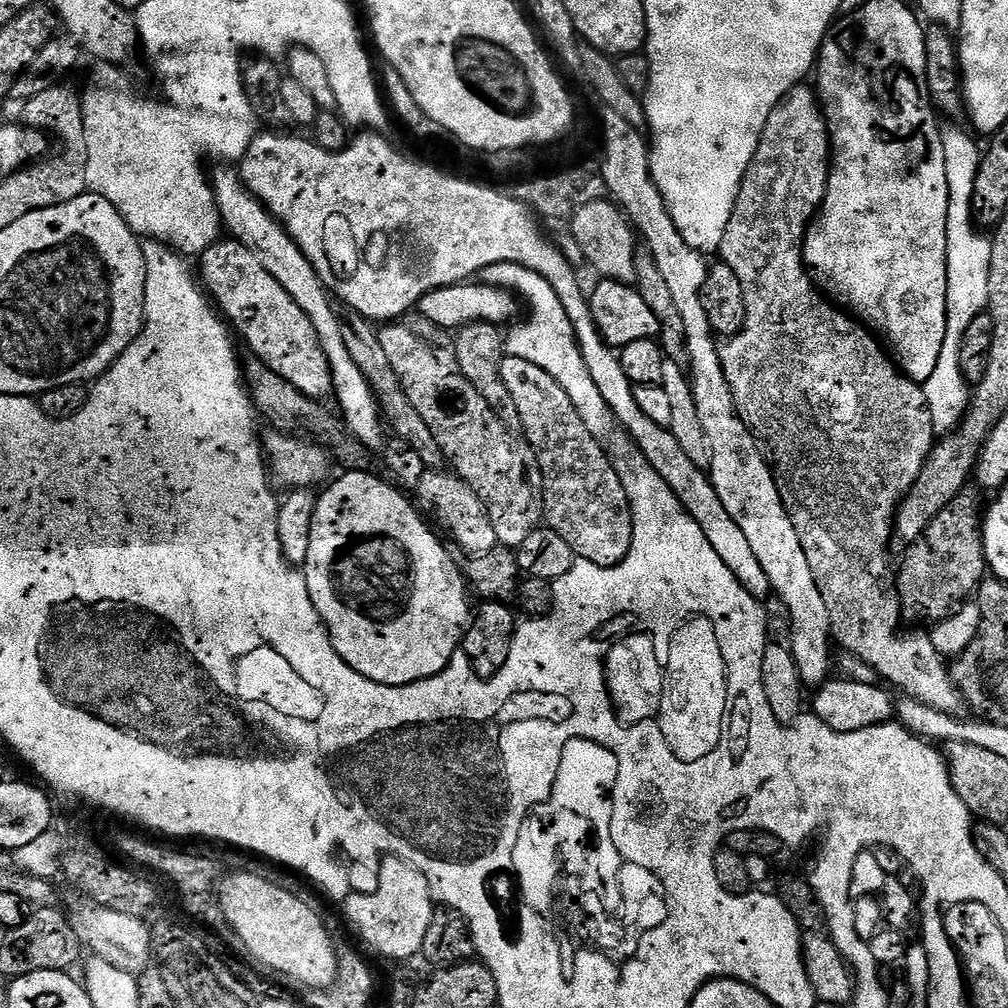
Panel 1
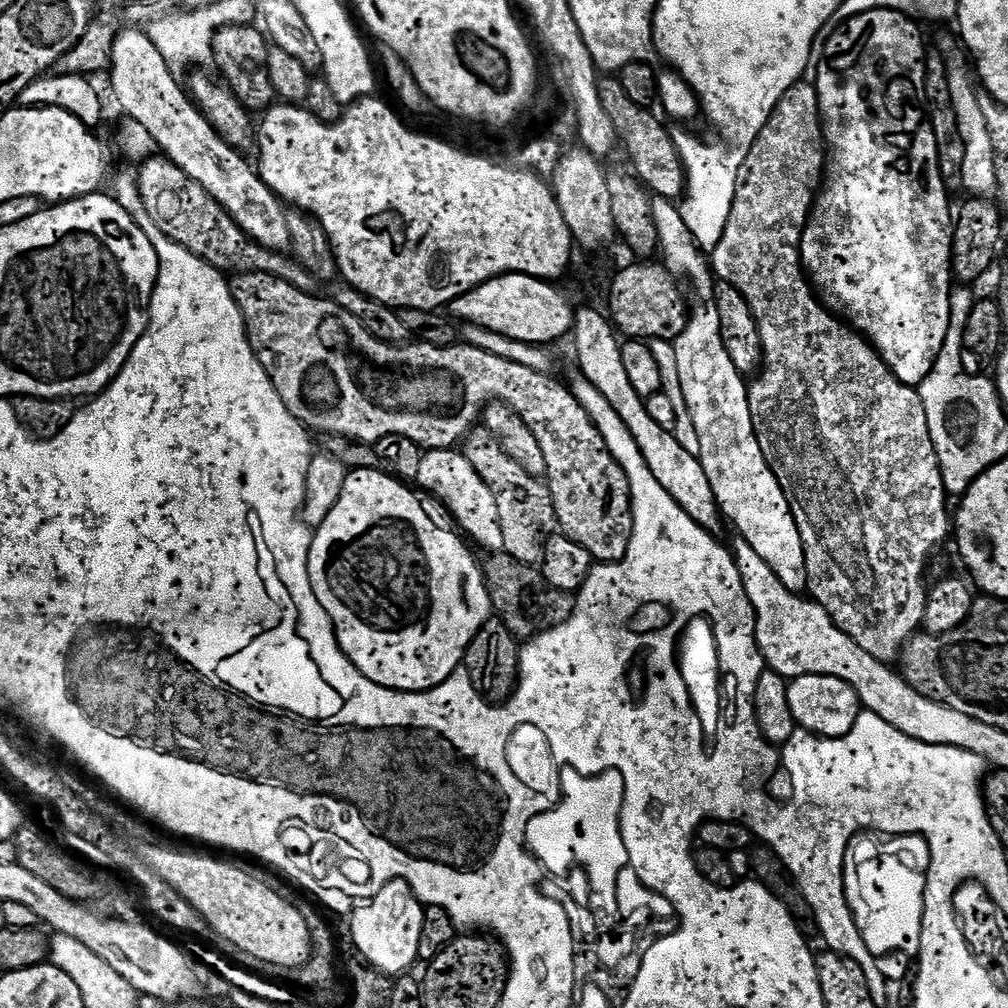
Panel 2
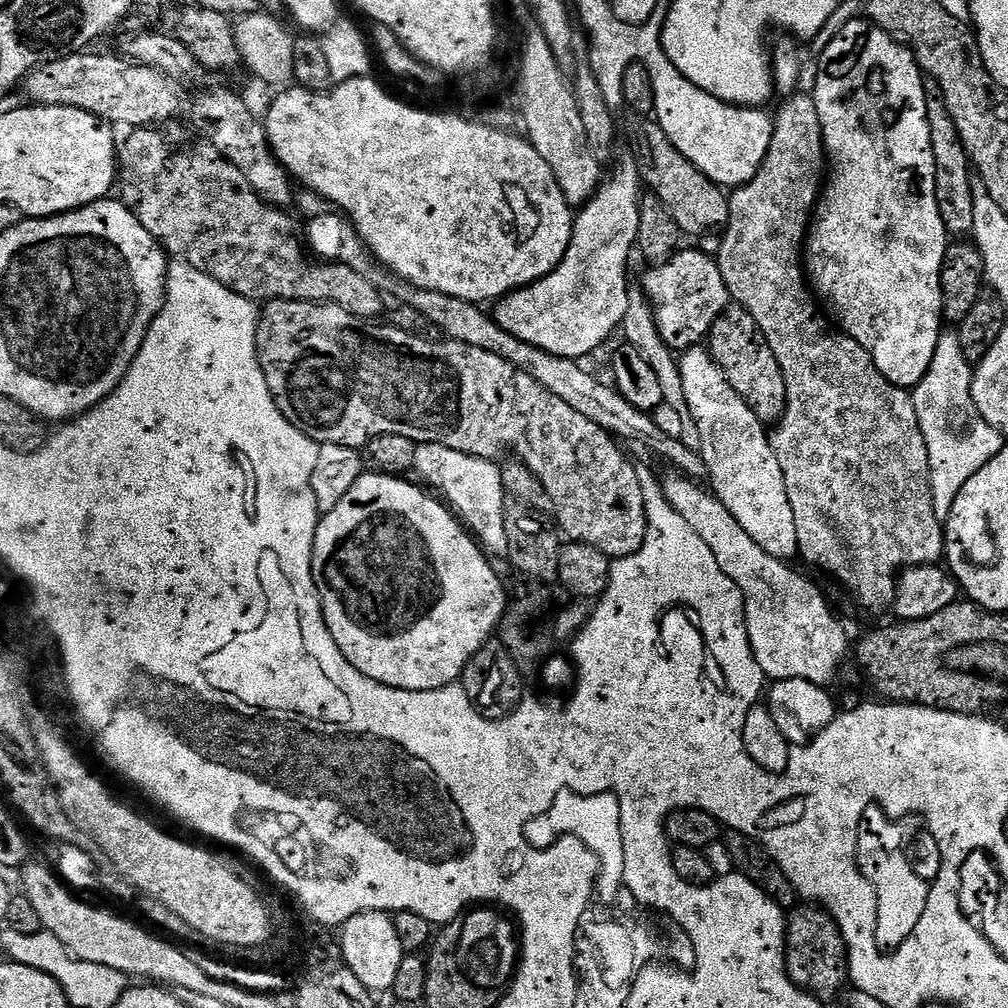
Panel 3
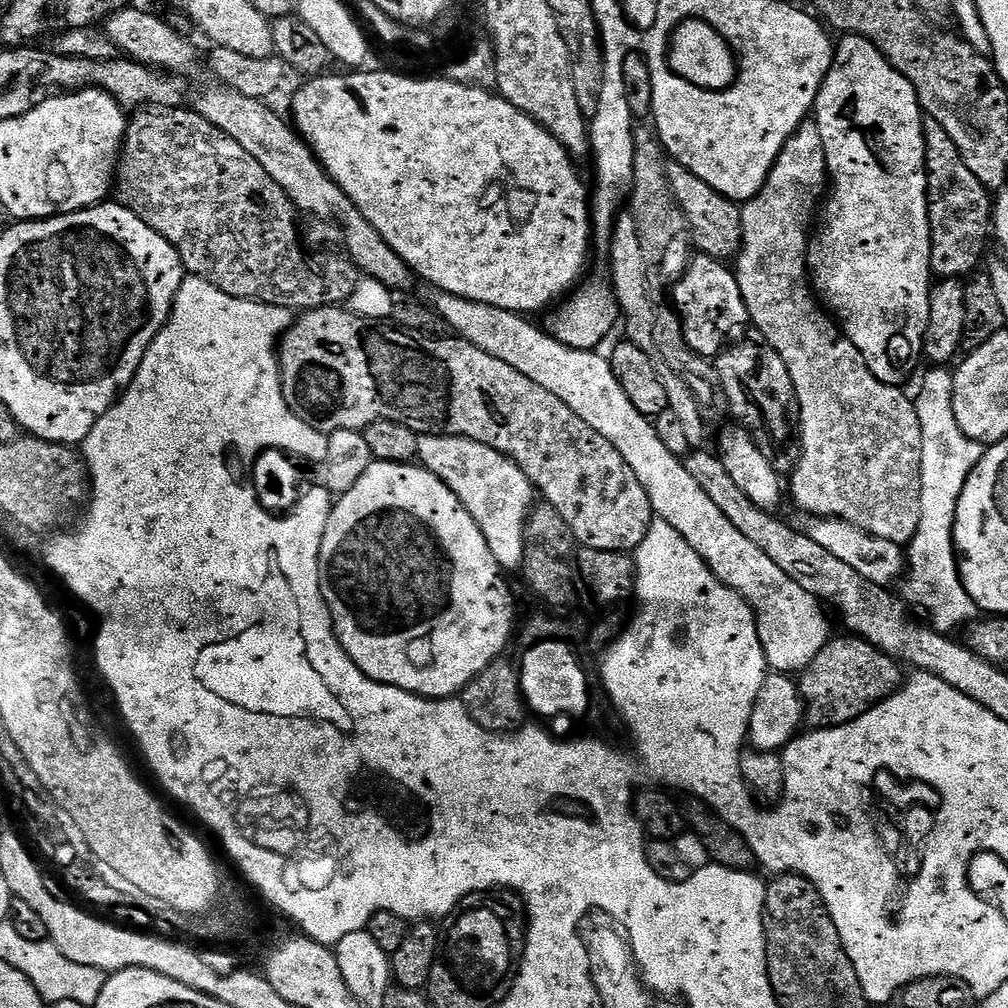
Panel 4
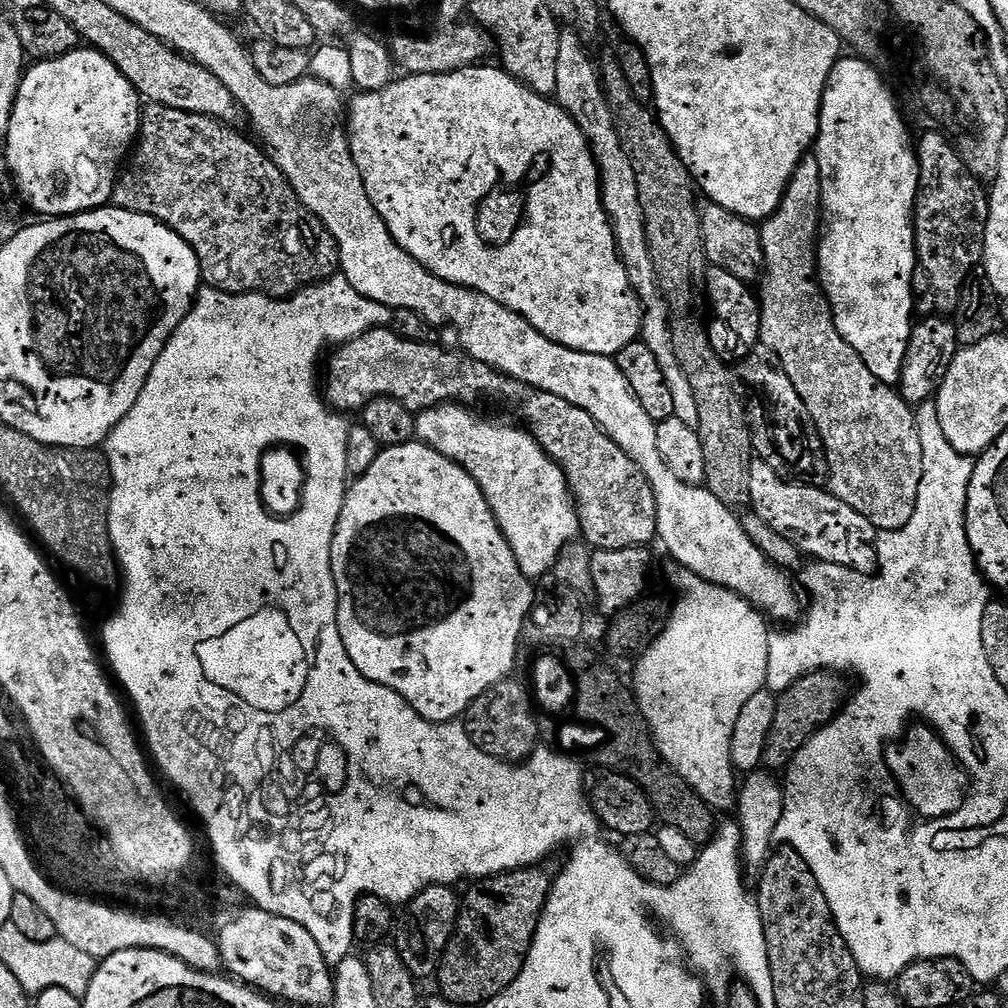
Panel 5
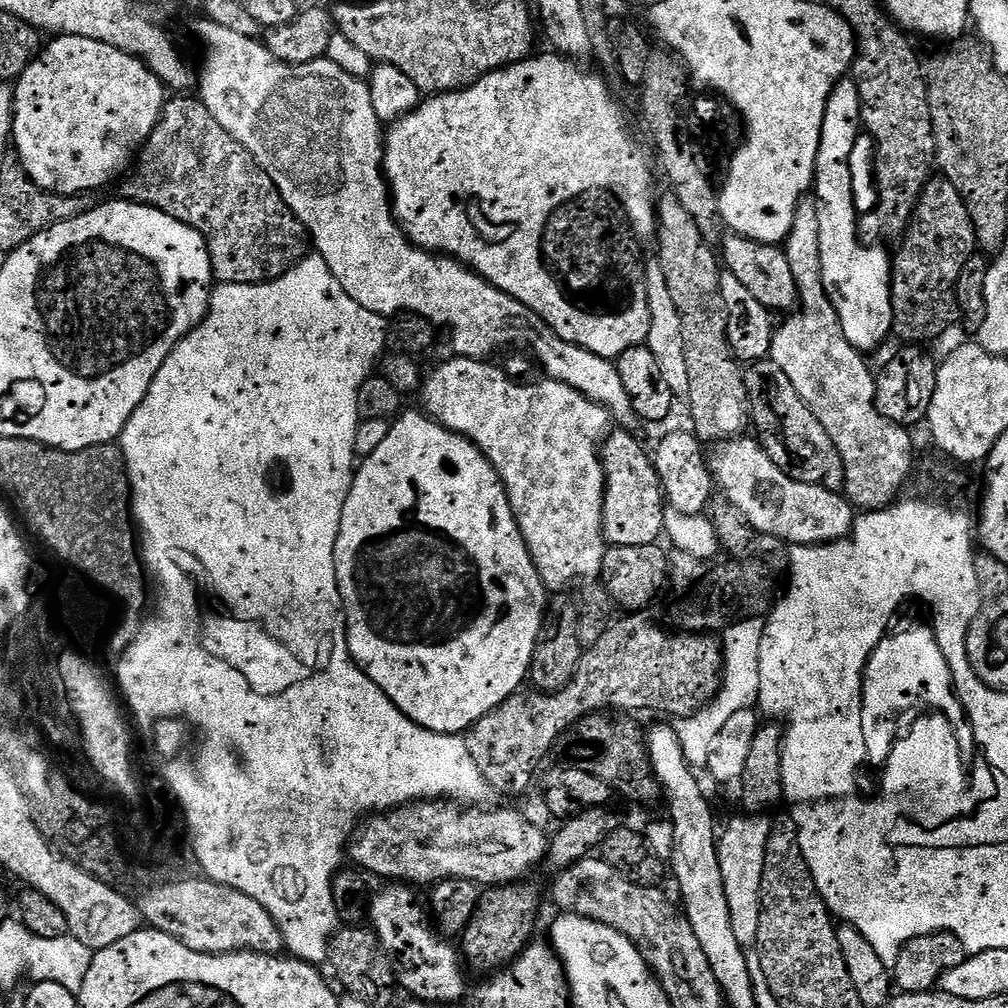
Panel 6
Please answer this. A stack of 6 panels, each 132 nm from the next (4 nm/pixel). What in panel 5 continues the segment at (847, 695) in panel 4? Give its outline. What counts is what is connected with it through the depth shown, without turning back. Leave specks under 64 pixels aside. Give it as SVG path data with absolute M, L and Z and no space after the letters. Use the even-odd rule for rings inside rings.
M827 670L811 672L794 682L785 692L776 696L774 710L774 726L770 726L768 746L764 750L763 767L768 770L787 769L796 751L809 740L812 735L827 726L831 720L840 715L845 703L843 675Z

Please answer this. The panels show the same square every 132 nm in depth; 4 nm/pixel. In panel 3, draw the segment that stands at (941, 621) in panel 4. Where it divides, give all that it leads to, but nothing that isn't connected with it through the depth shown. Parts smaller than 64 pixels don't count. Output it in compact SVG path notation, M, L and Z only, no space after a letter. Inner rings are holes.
M945 331L934 350L928 372L911 393L917 408L922 438L929 450L929 472L932 475L933 502L937 517L947 521L954 498L1006 446L1005 433L999 432L974 406L972 397L973 365L964 356L959 335Z

